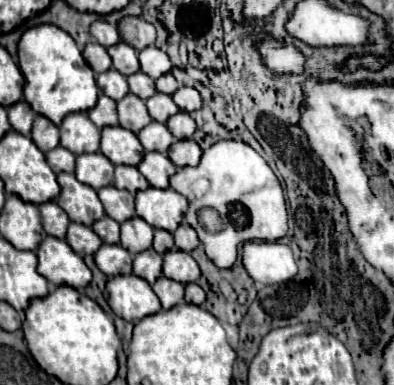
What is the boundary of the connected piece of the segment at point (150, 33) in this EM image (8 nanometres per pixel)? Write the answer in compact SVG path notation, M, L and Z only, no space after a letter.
M124 17L118 23L118 31L124 43L128 43L130 47L134 47L136 51L154 45L156 41L156 29L152 23L144 21L142 17Z

